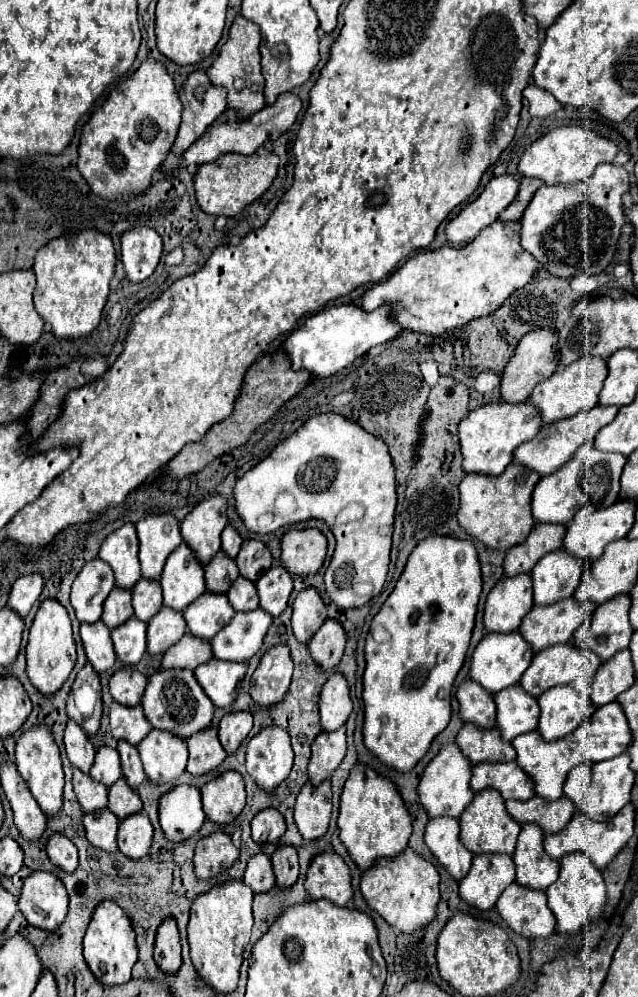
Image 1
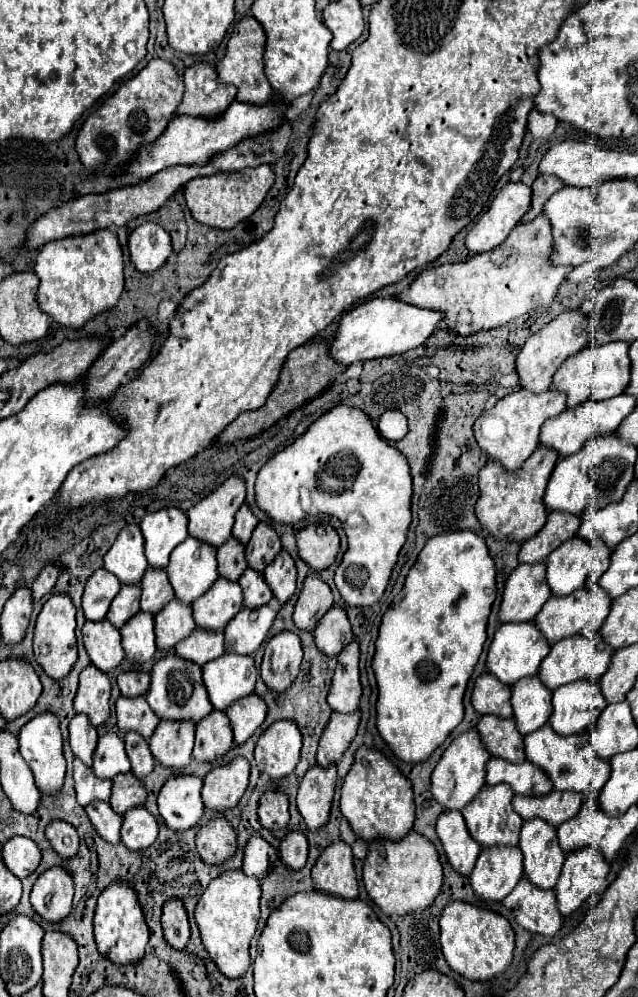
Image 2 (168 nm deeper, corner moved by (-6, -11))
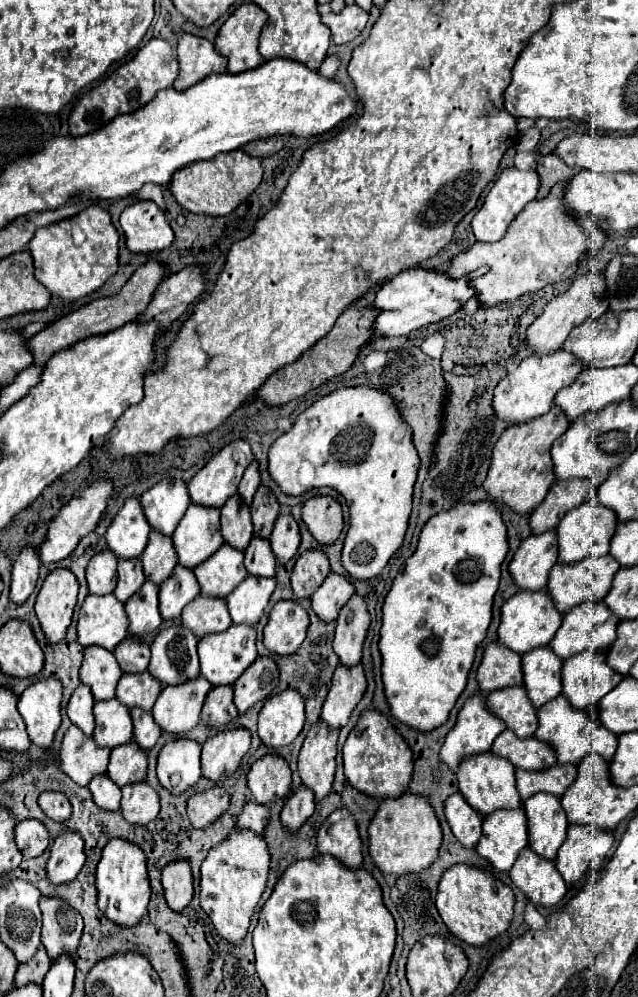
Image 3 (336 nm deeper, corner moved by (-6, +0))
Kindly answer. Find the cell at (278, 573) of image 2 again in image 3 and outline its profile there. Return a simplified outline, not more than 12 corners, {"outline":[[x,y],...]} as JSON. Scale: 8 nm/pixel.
{"outline":[[291,512],[277,516],[269,542],[279,564],[295,556],[299,526]]}

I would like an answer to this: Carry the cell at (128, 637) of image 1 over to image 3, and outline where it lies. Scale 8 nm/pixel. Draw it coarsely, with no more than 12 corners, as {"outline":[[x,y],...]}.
{"outline":[[145,582],[125,602],[129,634],[155,632],[159,586]]}

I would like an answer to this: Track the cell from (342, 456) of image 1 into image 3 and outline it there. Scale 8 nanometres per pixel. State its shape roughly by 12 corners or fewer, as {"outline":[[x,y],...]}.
{"outline":[[339,388],[269,450],[285,494],[349,504],[341,561],[381,574],[419,454],[389,392]]}

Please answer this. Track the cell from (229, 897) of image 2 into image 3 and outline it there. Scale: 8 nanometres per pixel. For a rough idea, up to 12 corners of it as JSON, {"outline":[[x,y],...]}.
{"outline":[[233,828],[201,864],[201,908],[229,942],[247,934],[269,850]]}

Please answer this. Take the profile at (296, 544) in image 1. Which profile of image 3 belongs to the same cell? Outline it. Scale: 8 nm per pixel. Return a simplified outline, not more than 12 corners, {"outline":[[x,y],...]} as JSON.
{"outline":[[331,496],[303,504],[303,522],[321,544],[343,530],[341,504]]}

